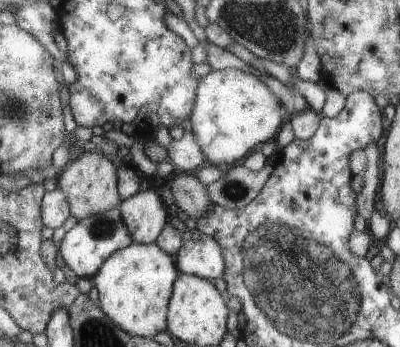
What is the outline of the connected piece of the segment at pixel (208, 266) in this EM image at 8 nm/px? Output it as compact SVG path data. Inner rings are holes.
M197 229L184 235L181 249L175 255L179 271L208 280L222 278L226 263L221 244L214 237Z

